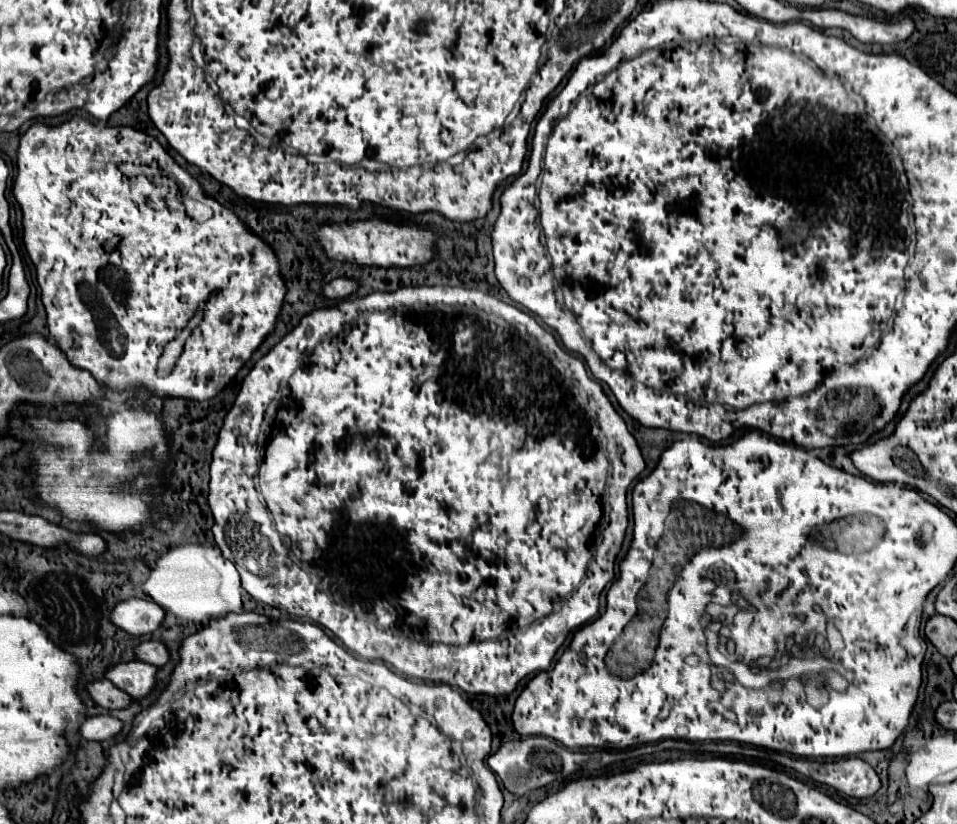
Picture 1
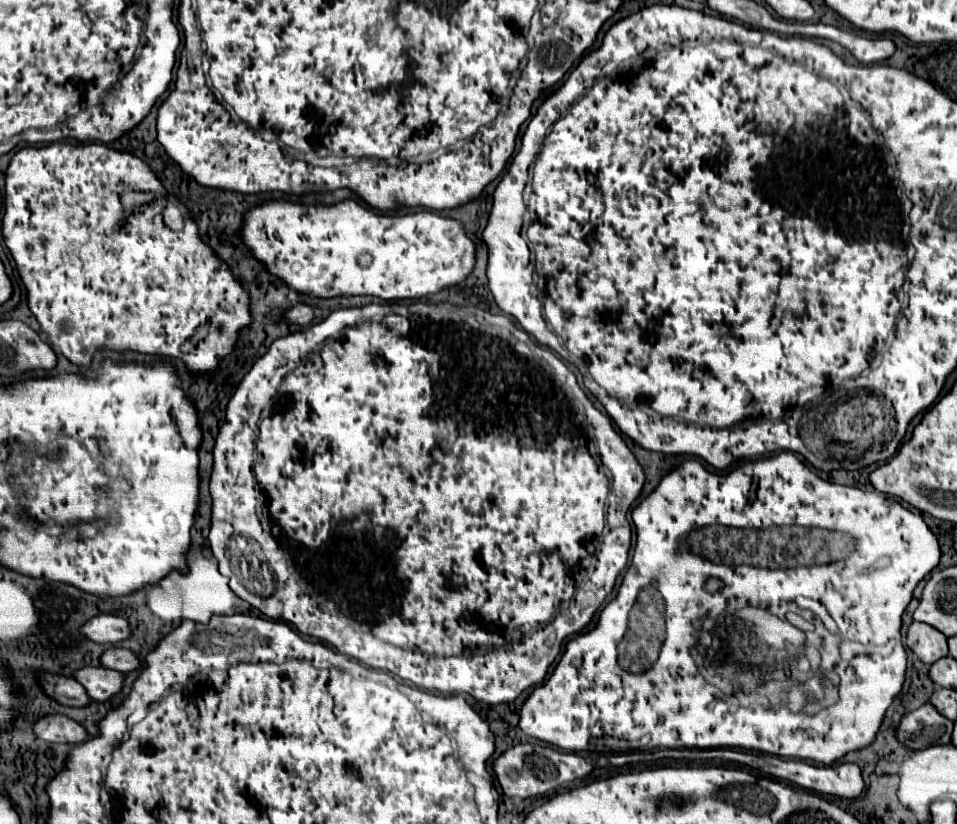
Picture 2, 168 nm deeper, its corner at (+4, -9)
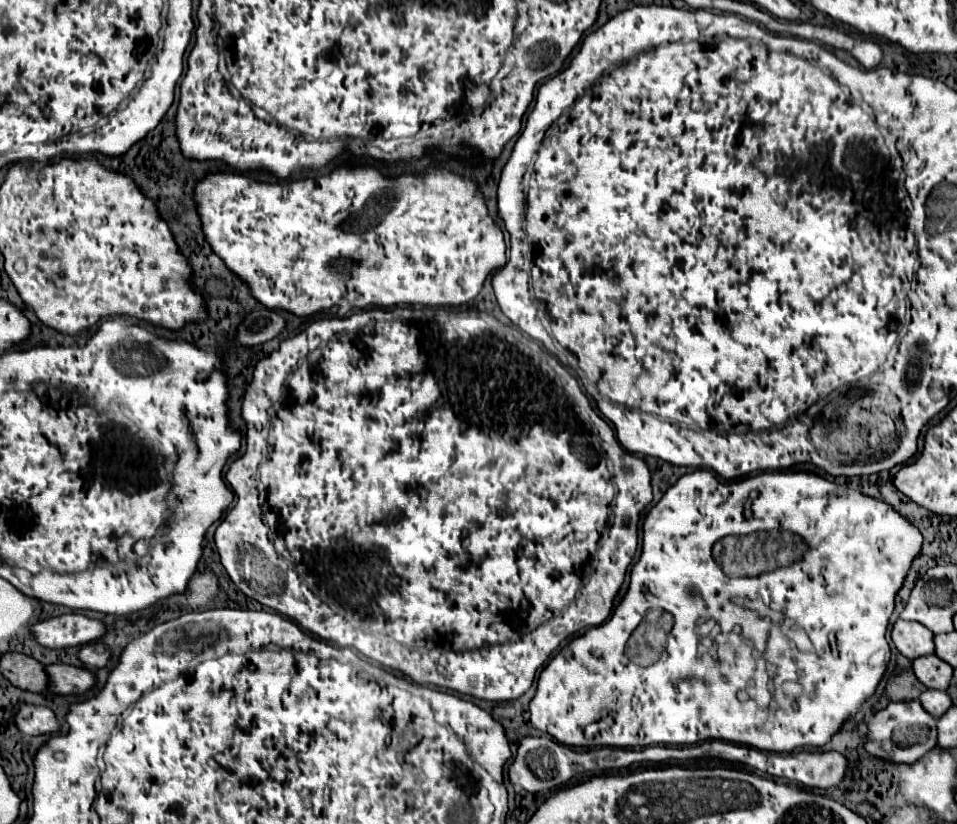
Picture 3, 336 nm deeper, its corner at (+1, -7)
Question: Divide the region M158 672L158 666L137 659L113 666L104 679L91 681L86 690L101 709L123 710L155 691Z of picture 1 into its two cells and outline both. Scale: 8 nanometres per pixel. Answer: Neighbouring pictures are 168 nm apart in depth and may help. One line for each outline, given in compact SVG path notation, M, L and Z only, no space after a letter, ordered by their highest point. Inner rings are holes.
M141 660L121 663L107 670L104 679L130 694L134 701L141 700L155 691L159 685L157 673L159 667Z
M101 679L91 681L86 690L101 709L123 710L131 706L134 702L133 697L125 691L114 686L109 680Z

